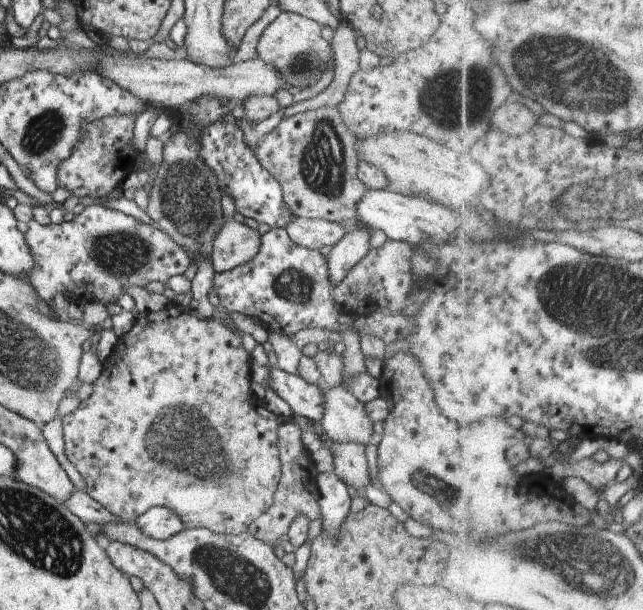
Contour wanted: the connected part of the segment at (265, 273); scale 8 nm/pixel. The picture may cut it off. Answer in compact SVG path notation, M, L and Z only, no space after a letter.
M275 227L275 228L266 228L260 230L259 237L259 250L257 254L249 260L249 262L245 262L245 264L241 264L241 266L236 266L231 270L225 272L214 272L212 286L211 289L214 292L218 299L219 305L221 308L225 309L226 312L237 312L237 314L243 314L245 316L250 316L258 319L269 331L279 331L285 336L292 336L295 332L307 328L320 328L326 329L329 331L338 332L339 321L338 316L339 312L334 307L334 302L331 300L332 296L331 290L332 287L329 284L329 272L327 270L327 262L325 262L325 256L321 255L319 250L309 250L305 247L301 247L296 245L294 242L291 242L288 234L285 232L284 228Z

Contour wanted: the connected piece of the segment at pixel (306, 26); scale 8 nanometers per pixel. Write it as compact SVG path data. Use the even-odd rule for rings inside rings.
M280 13L264 28L257 41L257 57L273 66L290 91L299 91L313 86L321 74L333 64L331 44L321 37L321 26L305 16L295 13Z

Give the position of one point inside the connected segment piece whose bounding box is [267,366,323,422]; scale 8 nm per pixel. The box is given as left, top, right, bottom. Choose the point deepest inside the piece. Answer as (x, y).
(305, 400)

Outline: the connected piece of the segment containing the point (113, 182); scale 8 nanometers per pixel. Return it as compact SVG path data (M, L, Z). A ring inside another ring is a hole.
M115 114L97 120L81 120L83 138L75 144L67 160L57 166L57 187L66 189L75 197L105 197L123 184L127 174L134 170L138 151L131 148L131 136L137 114Z

